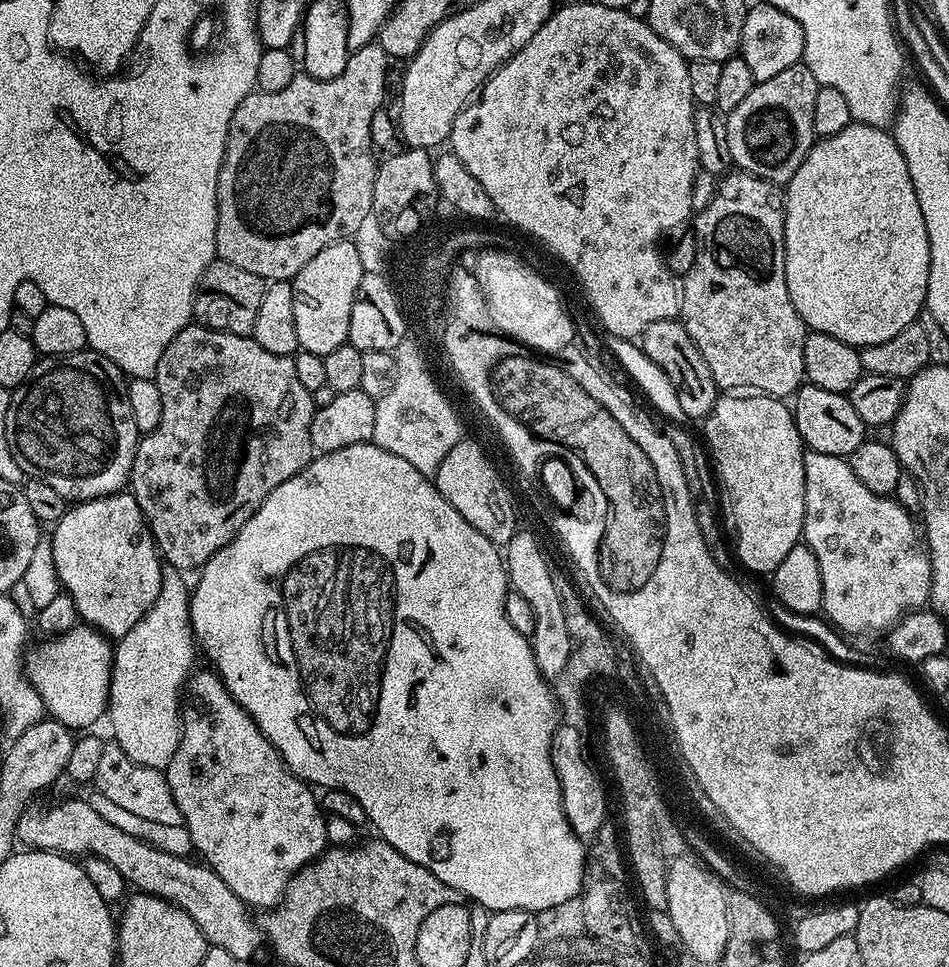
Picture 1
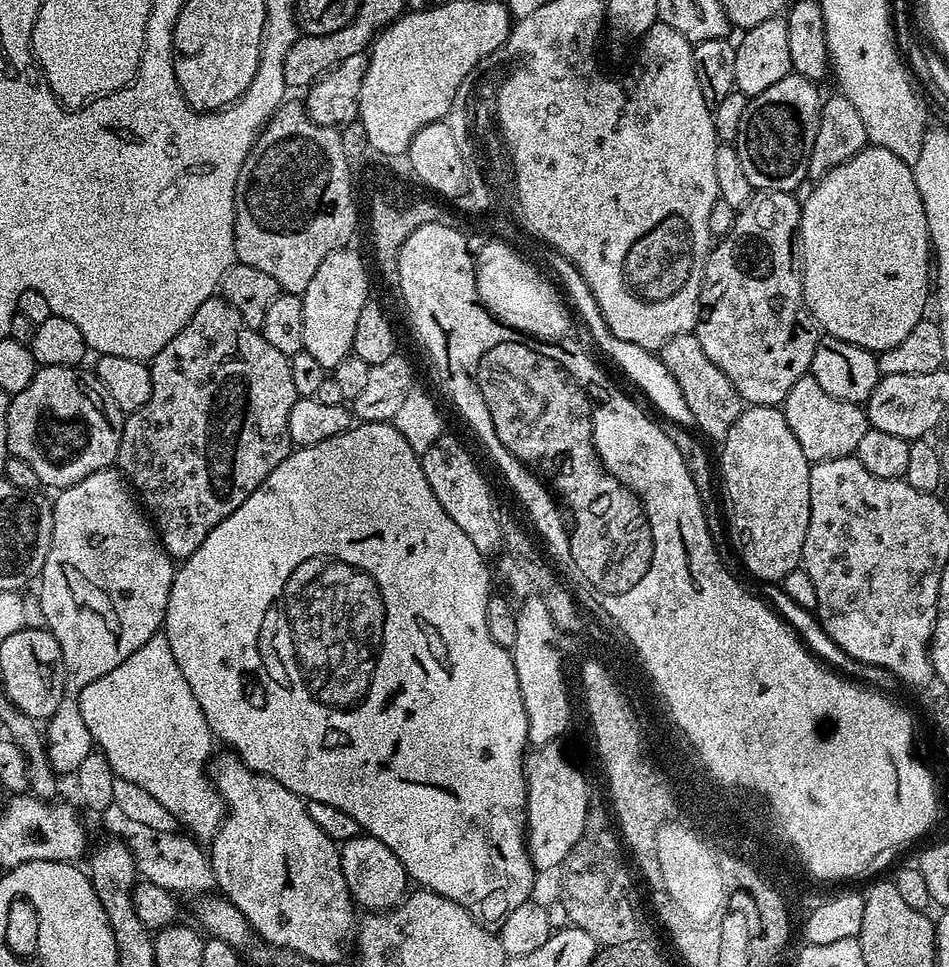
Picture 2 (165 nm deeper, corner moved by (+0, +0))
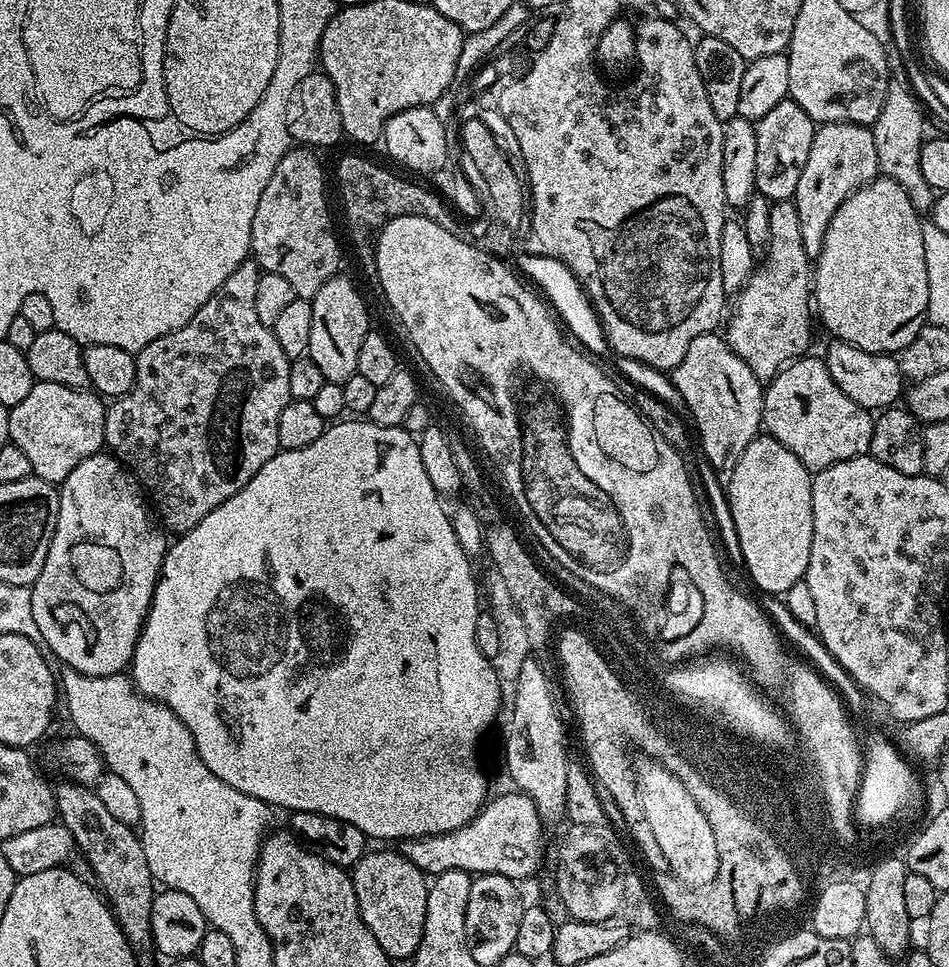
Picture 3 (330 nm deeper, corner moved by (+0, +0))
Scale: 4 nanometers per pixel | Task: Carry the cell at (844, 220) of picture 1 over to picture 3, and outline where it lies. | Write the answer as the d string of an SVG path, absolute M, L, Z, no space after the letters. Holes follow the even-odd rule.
M883 174L877 175L875 180L862 185L856 192L852 192L850 198L846 198L846 202L842 202L842 206L838 206L838 210L830 218L828 229L824 232L824 244L820 248L820 254L814 260L814 312L819 323L820 320L824 323L825 330L830 334L829 337L845 340L850 346L858 346L867 352L882 352L885 354L901 352L906 345L914 342L914 334L918 334L918 330L922 330L928 315L926 250L922 250L924 228L922 223L920 224L920 220L922 220L921 213L914 210L906 190L902 190L902 186L898 186L898 182L894 182Z

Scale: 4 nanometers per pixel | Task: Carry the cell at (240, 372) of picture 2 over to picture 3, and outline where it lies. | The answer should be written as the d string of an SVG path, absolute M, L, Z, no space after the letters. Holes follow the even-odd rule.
M255 259L243 260L238 270L234 270L234 274L230 274L230 278L226 278L226 282L222 282L222 286L218 286L218 290L215 290L210 298L206 298L198 314L194 314L194 318L190 318L186 326L162 338L154 338L150 346L135 353L136 381L134 386L125 396L115 397L107 405L104 413L104 442L107 451L128 469L136 483L146 493L159 523L169 533L172 531L172 534L183 534L194 530L194 526L198 526L198 522L202 522L202 518L206 518L210 510L218 510L218 506L222 506L226 498L234 498L234 494L238 494L238 490L242 490L242 486L246 486L246 482L250 482L250 478L254 478L254 474L258 474L258 470L262 470L262 466L266 466L266 462L270 462L276 457L276 453L281 451L278 442L278 422L282 410L286 410L286 406L293 399L290 394L292 361L286 358L286 354L282 354L282 346L278 346L278 338L274 338L271 327L263 324L258 318L258 310L254 310L254 293L258 290L258 278L261 271Z

